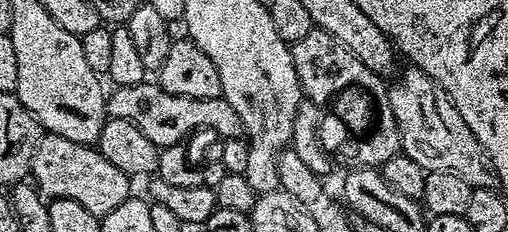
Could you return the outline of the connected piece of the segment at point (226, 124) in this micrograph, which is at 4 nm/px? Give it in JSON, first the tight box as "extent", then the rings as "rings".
{"extent":[107,82,244,149],"rings":[[[158,82],[112,87],[107,98],[107,114],[110,118],[125,118],[125,122],[133,122],[133,126],[137,126],[137,130],[141,130],[141,134],[145,134],[145,138],[159,149],[184,143],[188,139],[186,136],[198,128],[208,128],[223,140],[238,140],[244,135],[237,110],[233,110],[222,96],[181,98],[181,94],[169,94]]]}

